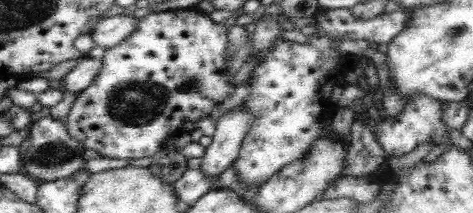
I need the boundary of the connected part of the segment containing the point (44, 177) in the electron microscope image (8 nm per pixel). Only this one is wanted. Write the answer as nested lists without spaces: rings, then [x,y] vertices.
[[[50,115],[44,116],[35,121],[29,131],[30,141],[20,153],[22,170],[19,173],[36,182],[45,182],[70,177],[75,171],[84,168],[87,162],[82,157],[82,153],[86,150],[84,149],[85,145],[70,137],[64,122],[54,120]]]

